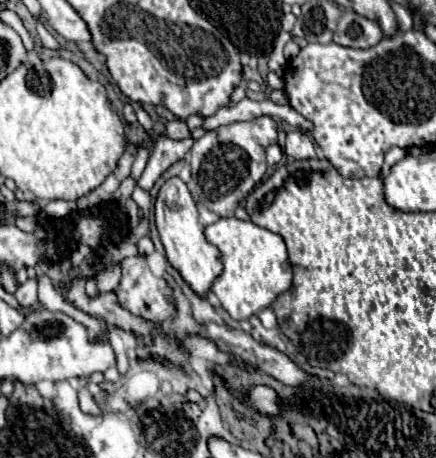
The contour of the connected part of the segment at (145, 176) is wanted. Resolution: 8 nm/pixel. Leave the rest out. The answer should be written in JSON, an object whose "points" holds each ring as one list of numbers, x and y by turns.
{"points":[[160,136,152,148,152,154,148,158,146,170,142,172,138,186,140,188,152,188,156,184,156,180,178,160,182,160,186,156,186,152,192,148,194,140,192,138,184,138,184,140,172,140,168,136]]}

